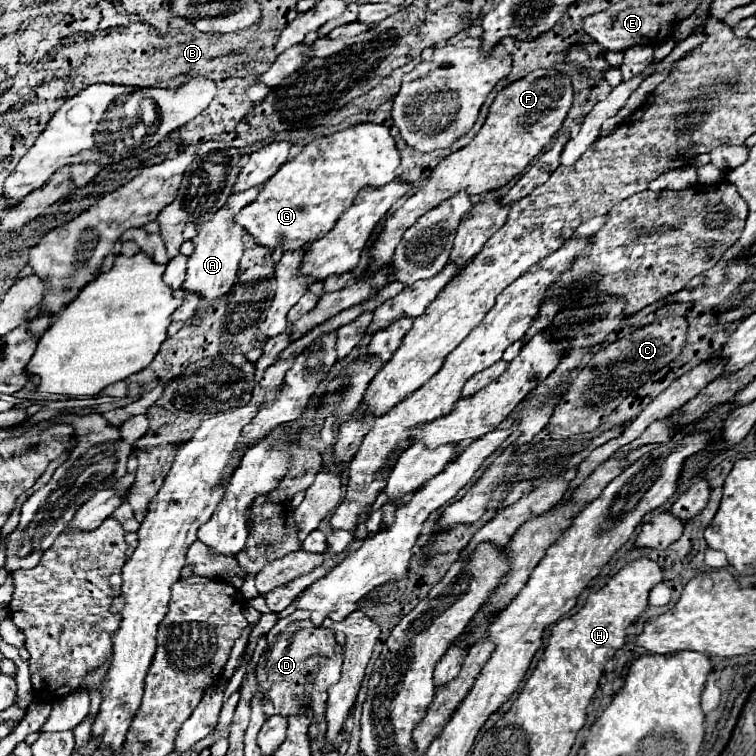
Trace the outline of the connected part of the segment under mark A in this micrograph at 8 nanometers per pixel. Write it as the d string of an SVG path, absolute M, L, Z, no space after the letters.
M259 187L257 189L245 189L245 193L231 193L227 203L205 223L197 223L197 237L193 239L195 243L195 251L187 261L187 275L185 275L185 283L183 289L187 291L195 291L199 293L205 301L201 303L199 309L209 307L209 303L221 295L225 295L231 287L233 281L237 279L237 271L239 271L239 261L243 255L243 247L245 247L245 229L241 229L241 225L235 223L235 213L251 203L257 195L259 195Z

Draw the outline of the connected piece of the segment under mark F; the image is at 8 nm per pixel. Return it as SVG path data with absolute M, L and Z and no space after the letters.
M535 69L531 71L529 75L509 83L505 89L501 89L493 101L493 105L489 107L489 115L487 115L487 121L483 123L483 127L479 129L479 133L471 139L469 145L465 145L463 149L451 153L449 157L445 157L429 175L429 183L423 185L415 195L411 195L385 223L385 229L381 231L379 239L375 241L375 247L371 249L371 255L373 255L373 263L369 267L369 273L381 269L385 263L391 261L391 255L397 247L397 243L401 241L403 233L407 231L407 227L411 227L427 209L433 209L435 205L439 205L441 201L453 197L455 193L459 191L465 191L469 195L479 195L479 193L485 193L485 191L491 191L491 189L497 189L497 187L503 187L505 183L509 183L513 177L521 175L525 171L525 167L545 149L545 145L551 143L551 139L555 137L555 133L561 129L561 123L563 119L567 117L569 113L569 107L571 107L571 101L573 101L573 87L571 87L571 79L567 73L561 73L557 69Z

